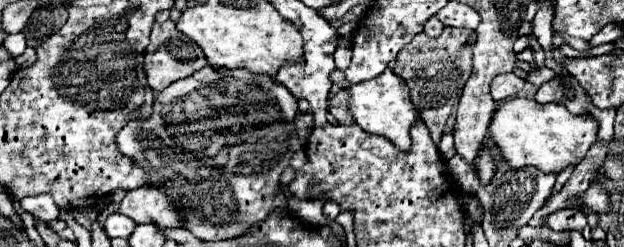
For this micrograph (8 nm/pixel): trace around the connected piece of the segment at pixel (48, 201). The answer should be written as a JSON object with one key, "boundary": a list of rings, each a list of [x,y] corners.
{"boundary":[[[34,195],[34,197],[24,197],[22,199],[22,207],[32,213],[36,219],[42,221],[54,221],[60,215],[60,207],[54,203],[54,199],[50,195]]]}

